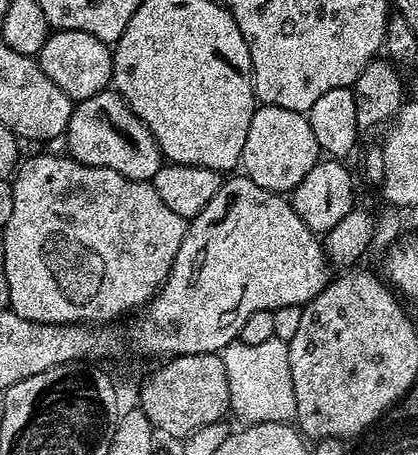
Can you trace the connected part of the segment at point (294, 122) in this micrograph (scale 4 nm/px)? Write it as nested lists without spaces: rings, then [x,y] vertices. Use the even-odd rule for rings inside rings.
[[[257,105],[254,116],[250,120],[250,132],[246,132],[246,148],[242,148],[240,166],[247,178],[254,180],[254,184],[258,184],[258,188],[266,188],[273,190],[276,194],[287,195],[295,190],[298,184],[302,184],[302,176],[306,176],[306,172],[310,172],[310,168],[314,168],[321,158],[322,151],[318,140],[314,140],[314,131],[310,129],[308,119],[301,111]]]

